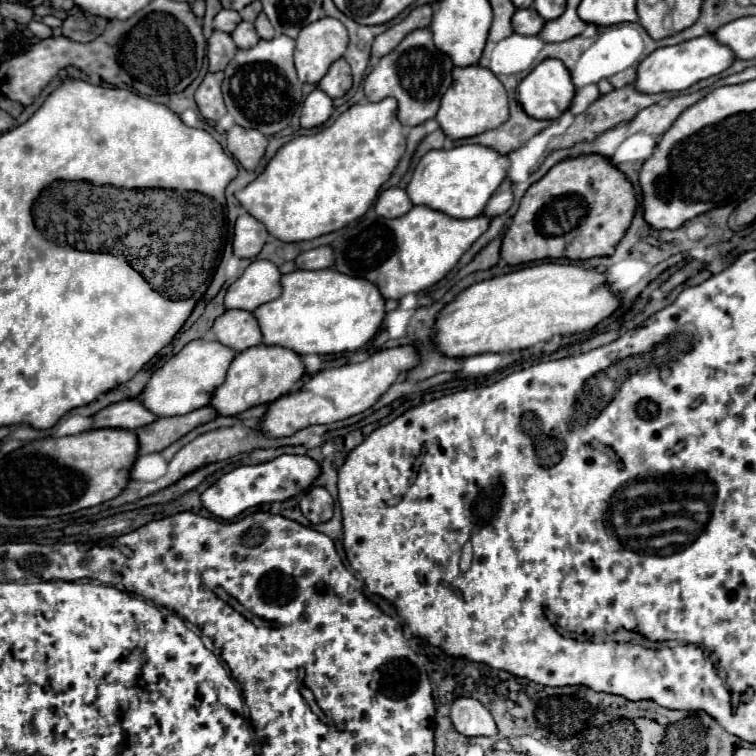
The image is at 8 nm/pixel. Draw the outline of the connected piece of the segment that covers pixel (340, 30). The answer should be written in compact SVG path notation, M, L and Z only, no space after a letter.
M321 18L317 22L307 24L297 38L297 48L295 48L295 68L297 68L297 76L301 82L313 82L317 84L329 70L329 66L339 60L345 52L349 44L349 36L347 36L347 28L335 20L335 18Z

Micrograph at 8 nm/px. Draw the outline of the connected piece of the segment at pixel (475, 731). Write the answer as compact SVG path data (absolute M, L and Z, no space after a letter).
M459 698L451 706L455 730L465 736L495 736L497 724L491 712L475 698Z

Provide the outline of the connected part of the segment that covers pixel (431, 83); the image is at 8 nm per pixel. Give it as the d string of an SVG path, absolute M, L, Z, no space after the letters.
M429 28L423 30L413 30L399 42L399 46L383 56L379 64L369 72L365 78L363 90L369 102L381 102L387 96L393 96L397 100L397 118L403 126L419 126L425 120L433 118L439 110L441 96L451 84L451 70L453 62L447 54L439 52L433 44L433 36Z

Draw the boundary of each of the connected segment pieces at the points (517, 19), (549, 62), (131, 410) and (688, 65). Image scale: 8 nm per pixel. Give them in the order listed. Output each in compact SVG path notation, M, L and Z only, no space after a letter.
M525 8L525 10L517 10L513 14L513 30L517 34L523 34L523 36L537 36L539 30L543 28L545 20L539 18L537 10L535 8Z
M555 58L543 60L519 84L519 102L527 114L539 120L559 118L575 96L569 70Z
M123 400L99 410L93 416L93 428L123 428L135 430L139 426L147 426L155 422L157 416L151 414L141 402Z
M707 34L707 36L699 36L687 42L681 42L677 46L665 46L665 48L657 48L655 52L651 52L639 66L637 66L637 78L633 82L635 90L643 92L643 94L659 94L659 92L681 92L687 90L689 86L693 86L699 80L705 80L713 74L723 72L725 68L729 68L733 64L735 56L733 52L719 44L715 40L715 36Z

